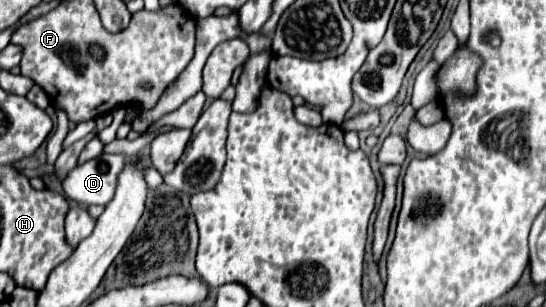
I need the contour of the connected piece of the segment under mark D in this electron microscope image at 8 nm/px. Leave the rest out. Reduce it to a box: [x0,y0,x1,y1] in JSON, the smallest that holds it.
[62,155,124,205]

